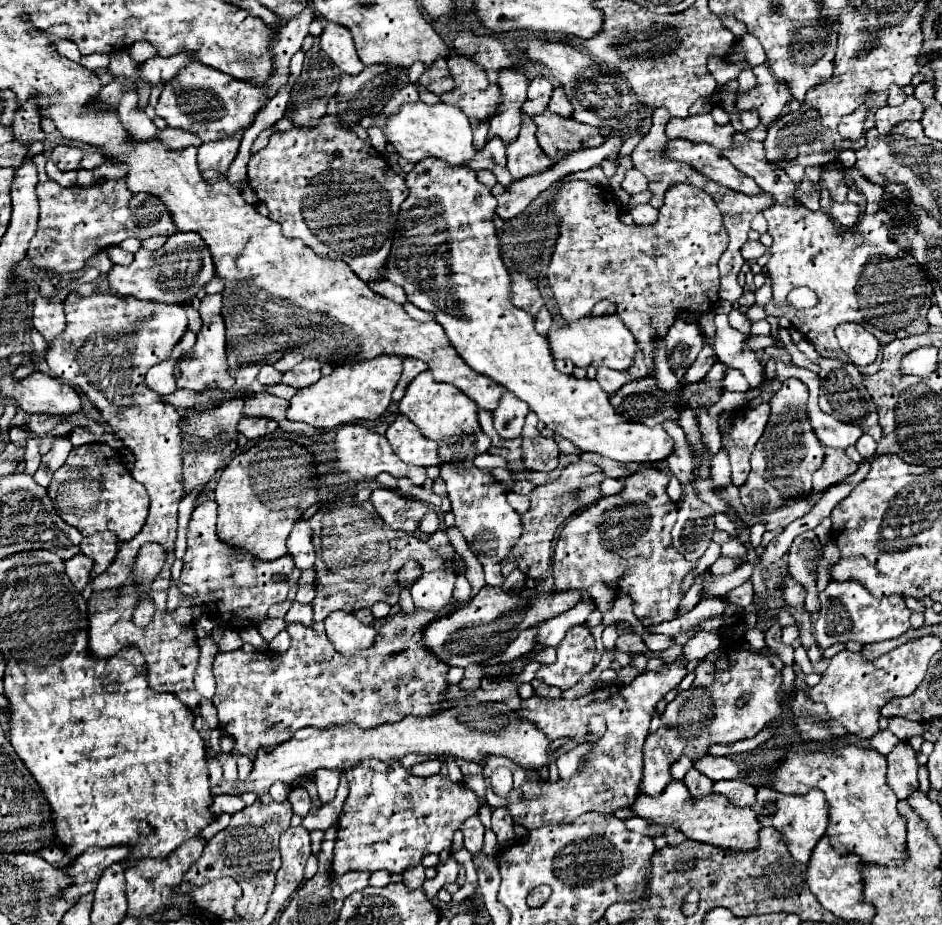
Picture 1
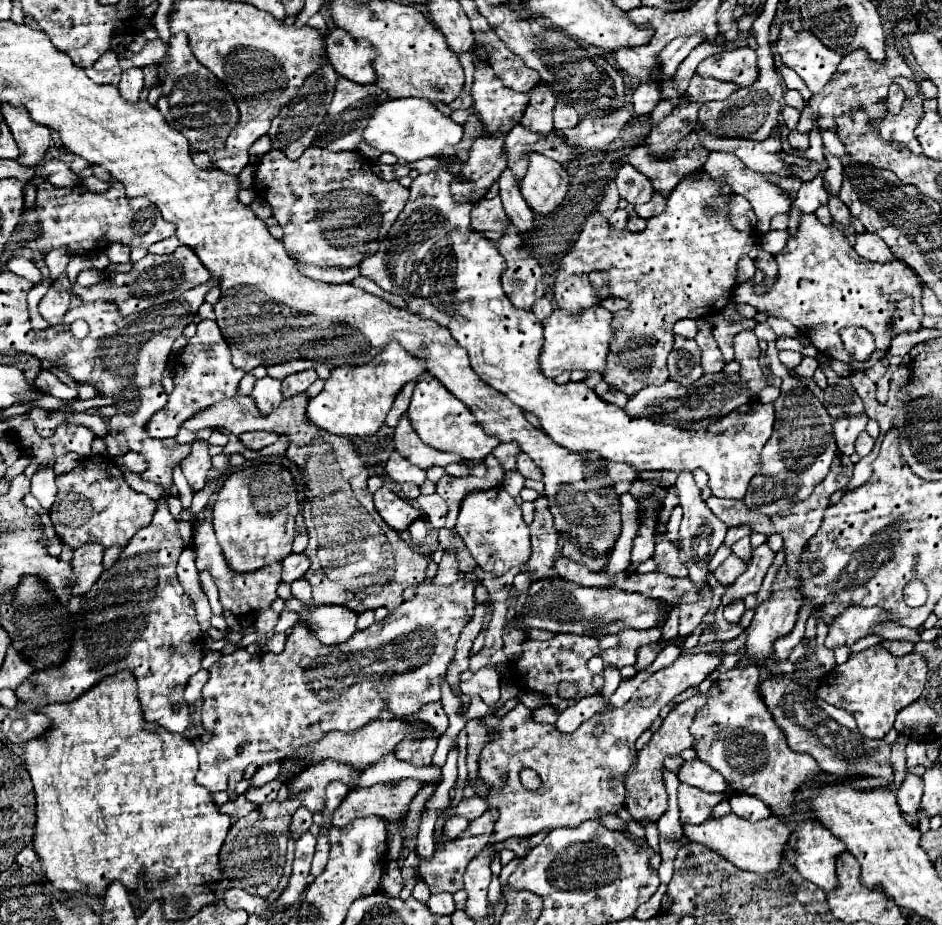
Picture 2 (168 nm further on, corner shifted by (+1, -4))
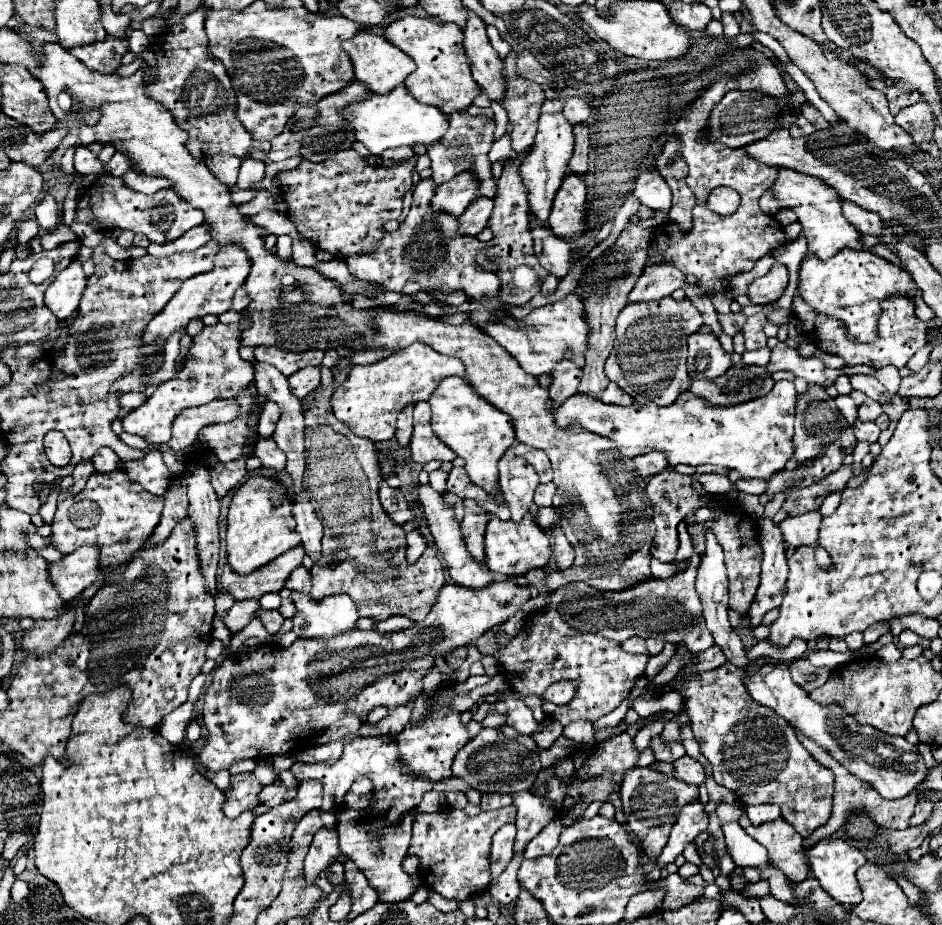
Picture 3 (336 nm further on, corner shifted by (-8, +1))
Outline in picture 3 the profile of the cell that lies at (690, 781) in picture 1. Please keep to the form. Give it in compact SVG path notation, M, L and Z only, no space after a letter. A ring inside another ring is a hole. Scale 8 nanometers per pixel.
M701 800L685 804L681 808L681 814L677 814L677 822L673 824L671 836L669 836L661 856L657 858L657 864L663 868L669 862L675 862L675 858L683 852L685 844L693 842L701 832L705 832L707 824L709 824L709 816L707 816Z

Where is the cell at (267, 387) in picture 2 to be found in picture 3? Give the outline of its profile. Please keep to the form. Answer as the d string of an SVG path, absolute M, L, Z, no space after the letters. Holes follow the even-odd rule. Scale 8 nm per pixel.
M267 400L265 404L263 404L263 410L261 410L261 416L259 416L259 436L263 436L263 438L269 438L269 436L273 436L273 432L275 432L275 424L277 424L277 420L279 420L279 406L273 402L273 400Z

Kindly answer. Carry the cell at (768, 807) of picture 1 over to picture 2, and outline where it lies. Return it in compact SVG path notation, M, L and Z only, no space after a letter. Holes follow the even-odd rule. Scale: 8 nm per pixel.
M802 821L792 833L790 845L796 849L796 869L806 881L826 893L838 885L836 859L846 851L846 845L824 825Z

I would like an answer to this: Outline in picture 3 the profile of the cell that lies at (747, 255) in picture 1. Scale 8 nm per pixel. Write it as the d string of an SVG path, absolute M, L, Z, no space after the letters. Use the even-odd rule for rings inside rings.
M773 264L773 268L765 276L749 284L747 296L751 298L753 304L771 304L781 298L781 294L787 288L787 282L789 282L787 268L783 264Z

